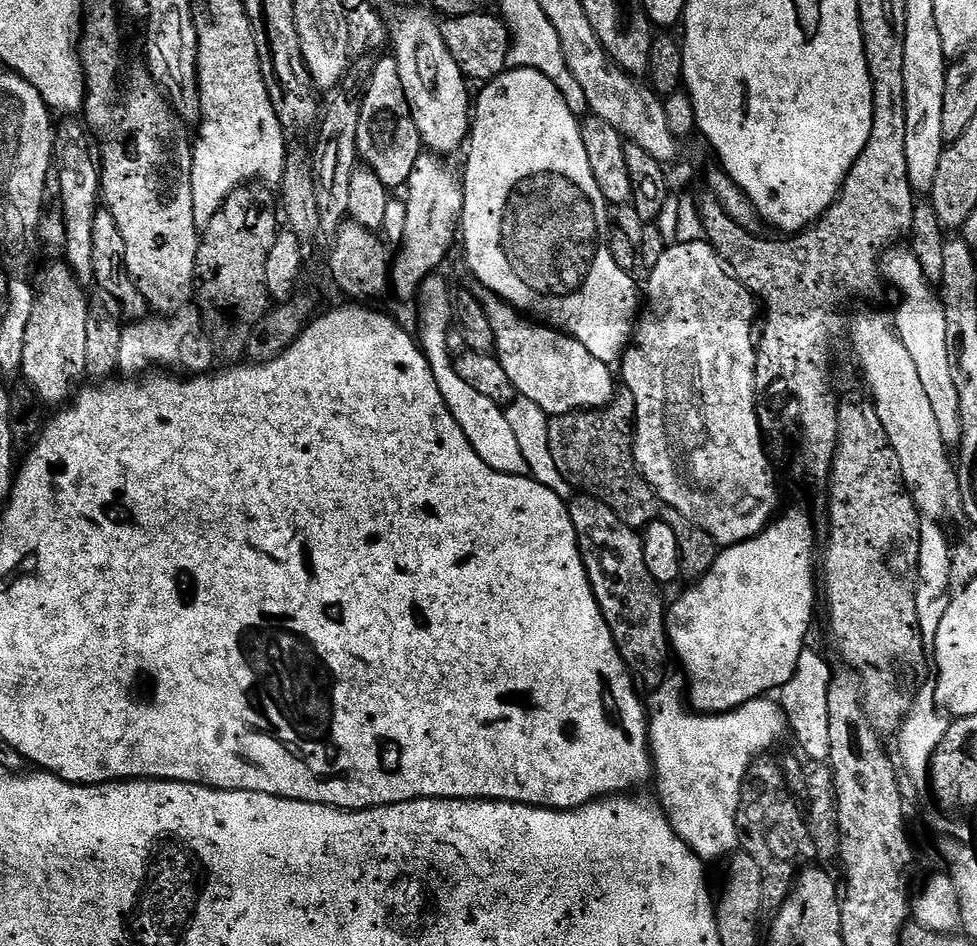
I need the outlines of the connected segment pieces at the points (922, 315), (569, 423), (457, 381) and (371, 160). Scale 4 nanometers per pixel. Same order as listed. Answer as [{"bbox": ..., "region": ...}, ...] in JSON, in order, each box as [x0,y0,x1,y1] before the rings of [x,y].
[{"bbox":[882,247,960,446],"region":[[[911,247],[895,248],[887,253],[883,261],[882,276],[887,283],[889,280],[896,287],[896,292],[900,295],[900,305],[894,311],[896,333],[918,370],[918,379],[922,382],[922,390],[926,390],[926,398],[930,398],[934,419],[938,422],[938,430],[942,432],[945,445],[956,446],[960,443],[960,407],[946,350],[944,302],[926,274],[922,274],[922,266]]]},{"bbox":[548,394,718,582],"region":[[[627,394],[617,395],[611,404],[605,404],[602,408],[551,417],[548,421],[548,437],[554,466],[558,466],[558,474],[562,474],[562,478],[566,478],[573,489],[610,506],[610,510],[614,510],[614,514],[618,514],[626,526],[640,530],[654,520],[666,522],[666,526],[670,526],[678,538],[683,579],[695,582],[707,574],[710,566],[714,566],[718,545],[710,534],[694,527],[685,516],[678,514],[678,510],[667,507],[660,495],[646,482],[636,464],[635,418],[636,403]]]},{"bbox":[418,274,528,476],"region":[[[433,274],[425,278],[420,286],[418,293],[419,299],[424,299],[420,304],[420,336],[418,332],[418,340],[422,345],[422,351],[428,357],[429,364],[432,365],[432,373],[434,374],[434,382],[438,382],[438,390],[442,390],[442,398],[446,402],[446,406],[450,410],[450,414],[454,418],[454,422],[458,422],[458,426],[462,426],[462,434],[466,434],[466,438],[470,442],[470,446],[474,446],[474,450],[478,454],[478,458],[482,458],[482,462],[486,462],[486,466],[490,466],[494,470],[498,470],[502,474],[510,474],[511,476],[527,476],[528,467],[526,466],[526,458],[522,458],[522,450],[518,447],[518,442],[514,438],[514,434],[510,431],[510,422],[506,422],[506,414],[501,405],[495,404],[480,394],[473,387],[460,378],[455,372],[455,363],[453,357],[449,355],[444,343],[446,342],[447,332],[454,328],[456,320],[456,305],[454,303],[453,289],[448,289],[448,280],[441,274]]]},{"bbox":[357,56,422,190],"region":[[[394,56],[381,57],[370,79],[358,119],[357,150],[363,167],[374,170],[390,190],[407,185],[414,172],[414,162],[422,154],[418,126],[414,123],[414,114],[410,114],[410,102],[406,102]]]}]

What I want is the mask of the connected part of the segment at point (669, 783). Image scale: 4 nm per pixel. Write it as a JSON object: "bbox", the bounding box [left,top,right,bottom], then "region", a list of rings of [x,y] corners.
{"bbox":[646,674,789,862],"region":[[[671,674],[665,675],[658,687],[649,695],[652,697],[647,697],[646,700],[646,711],[648,713],[648,750],[652,754],[654,785],[656,784],[656,792],[660,795],[660,797],[658,797],[658,803],[660,807],[664,809],[665,814],[668,816],[668,821],[672,823],[676,833],[682,838],[682,842],[686,842],[686,846],[690,846],[690,850],[694,850],[694,854],[699,856],[701,860],[711,862],[711,860],[718,859],[719,856],[726,855],[727,852],[737,851],[740,835],[738,834],[738,826],[736,825],[736,815],[738,814],[738,806],[740,805],[740,791],[744,785],[748,768],[752,765],[753,760],[767,753],[764,751],[766,751],[783,732],[785,735],[785,733],[789,731],[788,719],[784,716],[784,709],[772,698],[751,700],[729,712],[694,714],[689,701],[686,699],[685,681],[681,679],[679,675],[676,676],[671,676]]]}

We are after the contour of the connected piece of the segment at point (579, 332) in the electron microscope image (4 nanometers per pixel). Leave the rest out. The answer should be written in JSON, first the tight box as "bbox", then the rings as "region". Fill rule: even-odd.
{"bbox":[458,68,638,366],"region":[[[508,68],[500,73],[499,76],[487,81],[480,92],[480,98],[475,99],[474,115],[470,120],[470,135],[466,141],[466,151],[468,150],[468,165],[464,168],[462,175],[462,187],[464,189],[464,210],[458,225],[462,233],[462,244],[464,240],[464,254],[468,258],[468,268],[474,275],[480,279],[479,283],[490,289],[496,296],[501,296],[505,302],[517,308],[521,314],[527,314],[537,321],[543,322],[557,330],[563,330],[572,336],[594,358],[606,362],[609,366],[615,365],[628,351],[628,345],[634,335],[634,321],[638,316],[638,288],[633,273],[622,270],[614,262],[614,256],[611,254],[609,244],[608,211],[610,205],[608,199],[598,190],[598,181],[594,179],[594,170],[590,170],[590,158],[586,154],[586,145],[582,143],[582,134],[580,133],[580,120],[577,113],[566,106],[566,98],[542,74],[533,68]]]}

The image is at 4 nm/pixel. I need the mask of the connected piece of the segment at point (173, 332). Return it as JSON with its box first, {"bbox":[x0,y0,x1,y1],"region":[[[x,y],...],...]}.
{"bbox":[118,307,214,378],"region":[[[185,307],[183,310],[177,311],[172,315],[152,314],[149,320],[140,320],[137,324],[124,324],[124,333],[122,334],[122,347],[118,354],[118,362],[120,363],[119,371],[125,377],[136,378],[141,374],[147,373],[151,364],[157,364],[157,369],[171,370],[176,374],[204,374],[213,367],[214,349],[209,340],[204,340],[201,335],[200,327],[197,327],[196,316],[192,315],[190,309]]]}

